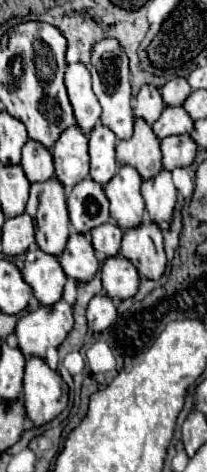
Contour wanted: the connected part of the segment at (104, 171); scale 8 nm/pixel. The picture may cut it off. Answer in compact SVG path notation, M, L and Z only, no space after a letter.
M97 124L89 134L89 156L91 156L91 172L89 178L101 186L105 186L117 174L117 158L115 158L115 134Z

